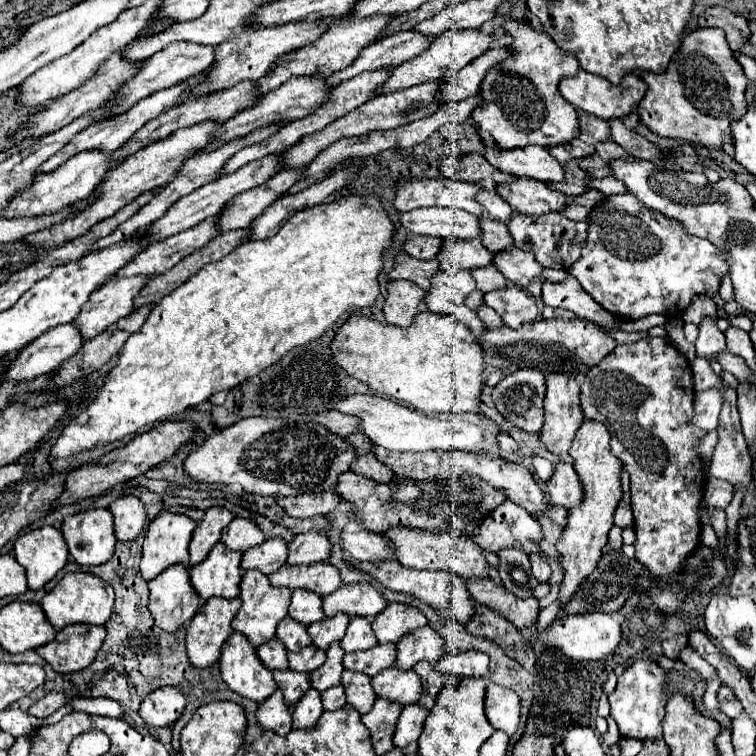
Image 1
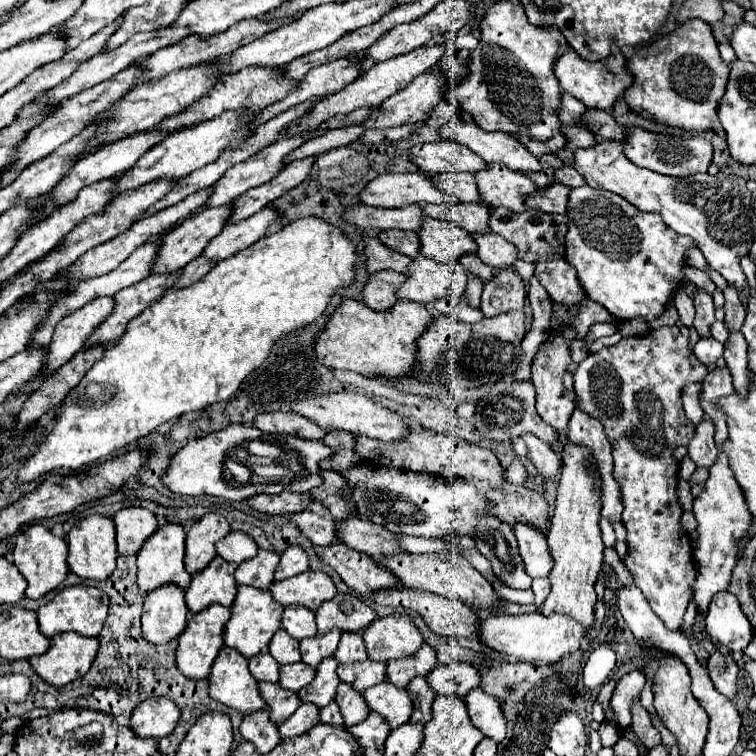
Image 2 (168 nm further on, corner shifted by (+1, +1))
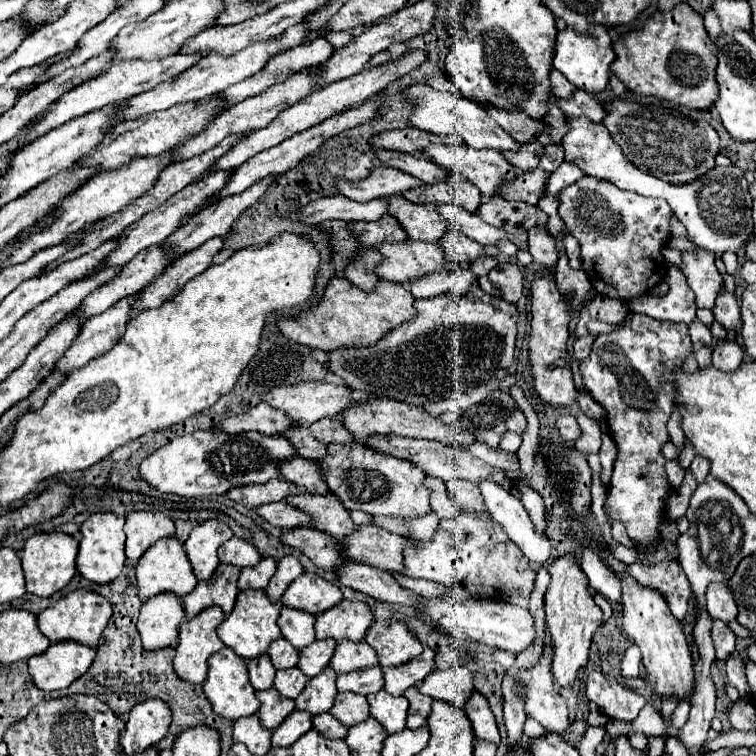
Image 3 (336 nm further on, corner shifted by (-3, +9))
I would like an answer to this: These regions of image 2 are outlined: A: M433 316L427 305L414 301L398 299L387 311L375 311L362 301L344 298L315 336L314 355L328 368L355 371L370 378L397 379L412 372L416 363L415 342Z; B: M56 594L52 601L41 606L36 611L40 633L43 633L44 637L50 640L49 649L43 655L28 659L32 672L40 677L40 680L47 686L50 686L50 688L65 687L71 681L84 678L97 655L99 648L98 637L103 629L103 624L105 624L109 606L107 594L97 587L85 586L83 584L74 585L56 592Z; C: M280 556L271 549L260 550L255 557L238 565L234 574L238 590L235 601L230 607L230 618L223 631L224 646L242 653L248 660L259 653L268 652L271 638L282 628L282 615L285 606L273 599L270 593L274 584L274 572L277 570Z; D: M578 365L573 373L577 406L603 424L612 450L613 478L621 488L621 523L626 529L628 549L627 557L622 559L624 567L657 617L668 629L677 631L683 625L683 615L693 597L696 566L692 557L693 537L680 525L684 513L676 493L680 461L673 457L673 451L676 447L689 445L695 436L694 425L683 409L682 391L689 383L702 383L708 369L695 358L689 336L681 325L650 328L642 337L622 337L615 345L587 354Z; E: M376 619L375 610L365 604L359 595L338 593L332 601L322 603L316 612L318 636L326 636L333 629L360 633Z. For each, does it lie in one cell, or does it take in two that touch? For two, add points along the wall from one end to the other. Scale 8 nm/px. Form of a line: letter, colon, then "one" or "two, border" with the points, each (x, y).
A: one
B: two, border (97, 638), (94, 636), (78, 635), (69, 631), (61, 632), (50, 640)
C: two, border (238, 586), (247, 584), (251, 587), (269, 590)
D: one
E: one

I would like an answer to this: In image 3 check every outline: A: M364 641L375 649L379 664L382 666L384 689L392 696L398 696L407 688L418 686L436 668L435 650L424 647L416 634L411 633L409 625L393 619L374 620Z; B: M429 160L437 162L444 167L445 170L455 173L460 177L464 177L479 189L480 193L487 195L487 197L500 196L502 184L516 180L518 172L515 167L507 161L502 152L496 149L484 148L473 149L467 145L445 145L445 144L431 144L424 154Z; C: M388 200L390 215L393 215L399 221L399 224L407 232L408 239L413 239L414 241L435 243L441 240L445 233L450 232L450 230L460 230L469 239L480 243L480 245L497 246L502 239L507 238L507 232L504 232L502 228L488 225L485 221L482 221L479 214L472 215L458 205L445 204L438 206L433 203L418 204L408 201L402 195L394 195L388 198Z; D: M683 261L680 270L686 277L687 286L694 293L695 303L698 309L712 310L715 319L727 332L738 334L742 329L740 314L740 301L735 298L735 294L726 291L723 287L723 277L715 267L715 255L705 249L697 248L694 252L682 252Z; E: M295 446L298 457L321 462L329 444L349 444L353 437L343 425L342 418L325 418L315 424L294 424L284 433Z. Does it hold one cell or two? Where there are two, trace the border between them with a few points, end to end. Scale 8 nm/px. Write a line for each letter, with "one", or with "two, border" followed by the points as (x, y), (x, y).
A: two, border (424, 647), (419, 654), (405, 662), (394, 666), (382, 667)
B: one
C: two, border (438, 206), (437, 211), (447, 221), (450, 229)
D: two, border (723, 288), (718, 292), (712, 310)
E: one

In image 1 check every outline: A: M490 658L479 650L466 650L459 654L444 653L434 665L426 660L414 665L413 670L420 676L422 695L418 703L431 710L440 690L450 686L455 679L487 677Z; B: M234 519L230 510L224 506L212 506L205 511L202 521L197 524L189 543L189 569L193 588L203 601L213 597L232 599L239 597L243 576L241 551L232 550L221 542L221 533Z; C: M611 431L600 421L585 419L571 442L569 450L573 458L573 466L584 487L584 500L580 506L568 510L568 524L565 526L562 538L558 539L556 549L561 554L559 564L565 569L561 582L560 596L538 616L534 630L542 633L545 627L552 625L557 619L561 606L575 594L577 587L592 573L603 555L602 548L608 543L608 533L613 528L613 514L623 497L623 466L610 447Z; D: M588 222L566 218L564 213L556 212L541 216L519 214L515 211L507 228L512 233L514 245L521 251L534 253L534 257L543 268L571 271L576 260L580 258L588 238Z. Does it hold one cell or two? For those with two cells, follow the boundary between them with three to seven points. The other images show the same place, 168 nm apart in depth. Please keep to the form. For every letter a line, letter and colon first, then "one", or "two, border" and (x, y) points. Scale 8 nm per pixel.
A: two, border (434, 665), (435, 669), (449, 673), (454, 679)
B: two, border (220, 541), (209, 550), (203, 559), (189, 567)
C: one
D: one

